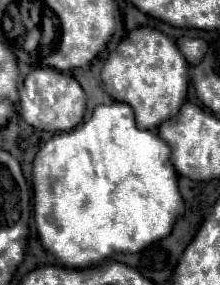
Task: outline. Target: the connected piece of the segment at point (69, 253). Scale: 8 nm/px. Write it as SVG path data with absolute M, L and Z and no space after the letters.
M124 102L96 106L88 122L52 136L34 158L34 222L42 246L68 268L98 266L112 254L134 254L166 238L184 214L178 174L170 162L170 146L154 132L136 128L134 112Z

